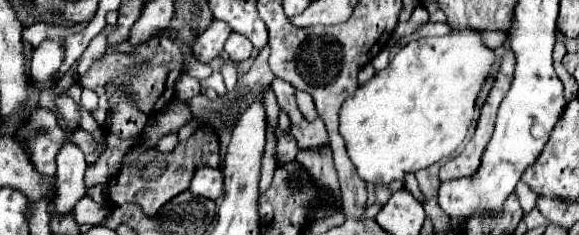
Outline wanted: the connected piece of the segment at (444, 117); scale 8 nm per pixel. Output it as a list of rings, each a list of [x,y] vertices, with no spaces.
[[[475,29],[453,31],[445,37],[417,37],[411,39],[393,61],[373,75],[365,85],[341,105],[339,111],[339,131],[345,139],[345,149],[357,173],[367,183],[387,185],[391,181],[401,181],[405,185],[405,175],[425,169],[443,157],[449,157],[465,139],[467,129],[473,121],[475,99],[485,83],[485,77],[495,61],[491,49],[481,43],[481,35]]]

